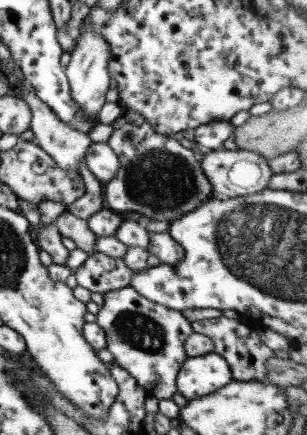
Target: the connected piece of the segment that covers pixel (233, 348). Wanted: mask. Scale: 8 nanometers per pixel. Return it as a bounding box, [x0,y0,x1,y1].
[191,315,274,381]

